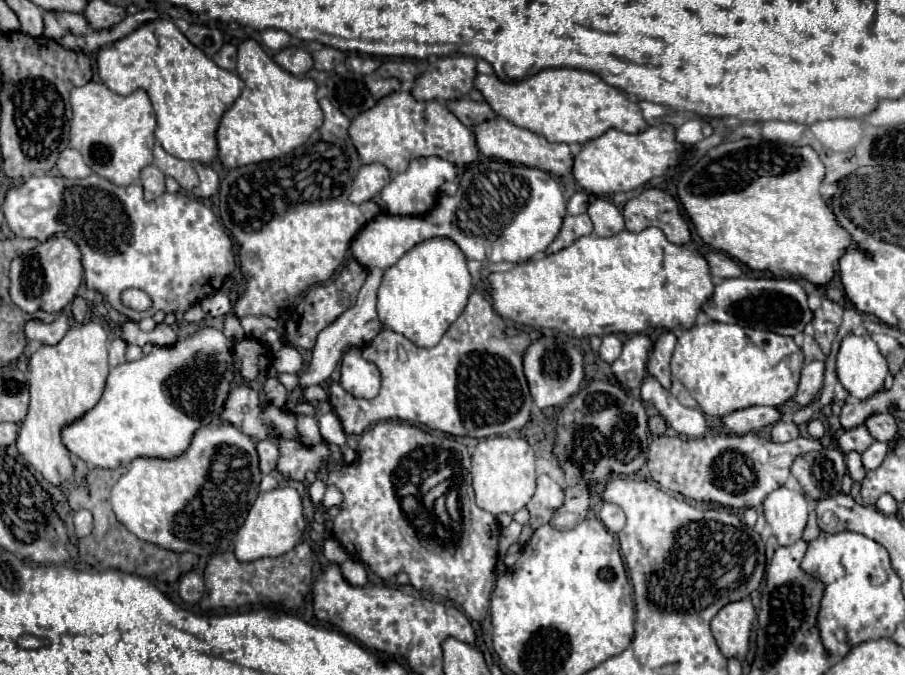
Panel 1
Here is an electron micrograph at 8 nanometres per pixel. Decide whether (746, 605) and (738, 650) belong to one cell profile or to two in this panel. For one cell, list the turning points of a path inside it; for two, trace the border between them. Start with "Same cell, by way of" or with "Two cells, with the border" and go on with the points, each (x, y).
Same cell, by way of (742, 628)

